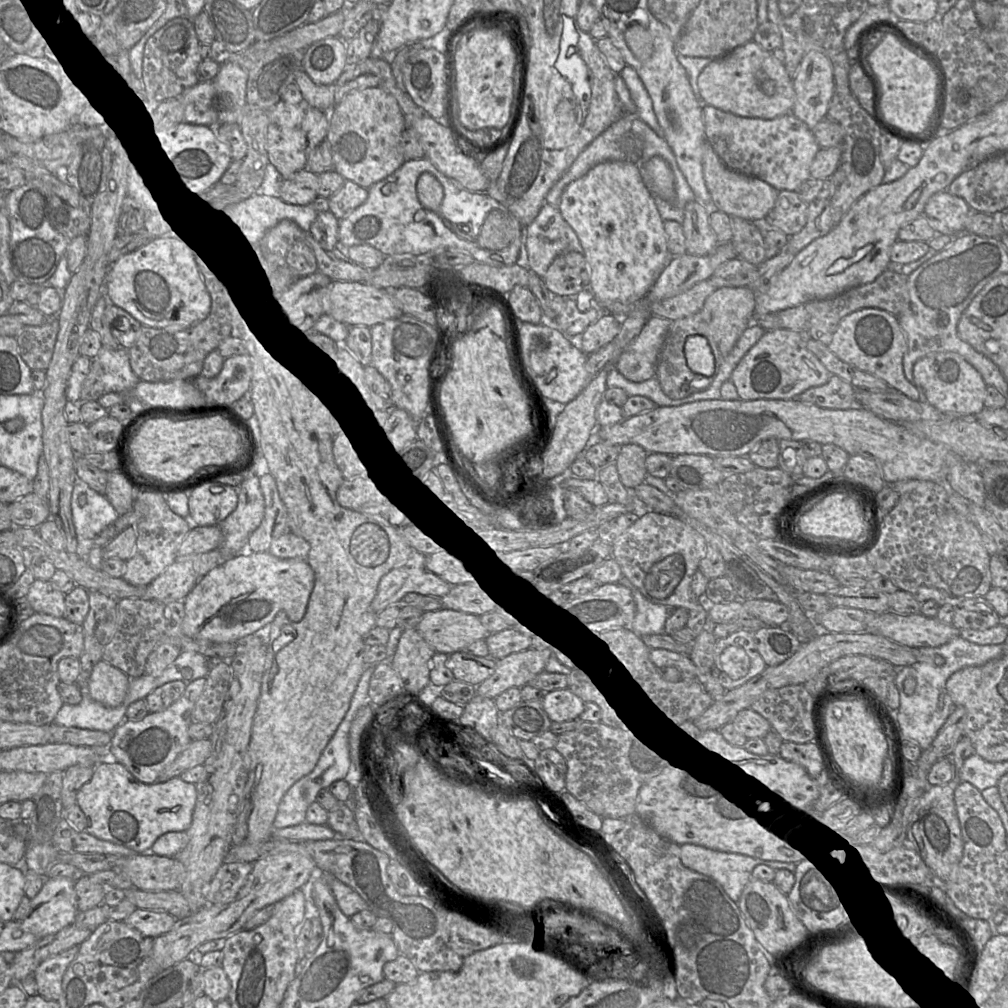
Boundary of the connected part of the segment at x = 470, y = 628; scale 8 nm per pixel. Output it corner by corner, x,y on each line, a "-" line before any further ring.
446,608
424,612
416,629
435,652
447,655
489,635
479,616

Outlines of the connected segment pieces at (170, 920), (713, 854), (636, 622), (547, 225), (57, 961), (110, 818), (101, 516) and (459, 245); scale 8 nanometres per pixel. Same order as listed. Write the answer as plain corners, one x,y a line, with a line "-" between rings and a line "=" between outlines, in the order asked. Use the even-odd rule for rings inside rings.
136,908
124,922
143,935
156,938
170,931
176,919
165,911
=
695,844
681,845
680,859
686,868
711,877
717,881
734,902
739,901
743,889
751,879
752,871
757,865
766,865
774,870
785,869
792,873
795,873
799,867
798,863
762,860
738,853
716,851
=
624,575
618,583
627,587
632,592
636,603
636,615
630,628
640,636
665,633
667,606
648,600
=
544,203
537,217
527,226
525,244
529,269
544,277
552,261
563,252
576,251
583,254
583,247
572,227
563,219
557,207
=
73,946
39,964
33,972
38,995
47,1000
58,1001
62,992
64,973
77,954
78,947
=
103,759
96,764
91,779
79,789
76,796
76,804
87,820
86,832
98,839
125,846
135,854
150,852
155,841
165,833
187,831
192,823
196,800
196,784
187,783
180,776
145,784
136,779
123,764
112,759
=
80,480
74,486
71,509
77,537
76,554
87,560
96,536
114,524
120,515
105,495
100,495
=
426,157
407,160
394,173
371,185
368,188
367,200
350,214
339,220
338,241
345,247
364,244
370,245
380,250
385,256
394,254
428,255
434,253
434,251
455,248
469,252
477,262
496,267
512,265
516,263
520,255
523,228
520,221
514,215
511,217
518,224
519,237
513,238
509,246
499,252
492,252
480,247
478,243
478,235
486,215
491,210
500,207
502,205
487,193
469,191
453,178
444,175
-
424,172
431,173
439,181
444,190
444,197
437,212
424,208
417,197
417,180

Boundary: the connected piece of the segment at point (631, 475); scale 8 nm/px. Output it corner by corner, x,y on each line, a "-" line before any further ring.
626,444
620,449
616,467
621,482
628,489
634,489
644,483
647,476
645,461
647,452
637,444

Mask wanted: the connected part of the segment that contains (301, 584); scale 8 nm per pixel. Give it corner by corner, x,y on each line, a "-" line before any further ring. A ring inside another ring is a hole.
269,551
267,552
242,552
221,565
210,570
205,576
200,577
194,588
184,599
184,611
185,615
182,622
182,632
189,638
194,640
209,640
212,642
229,642
237,641
247,635
253,634
255,632
265,632
269,624
273,621
275,616
280,611
285,611
288,618
292,622
299,622
303,619
311,592
314,587
314,571
304,558
294,558
294,559
281,559
272,555

